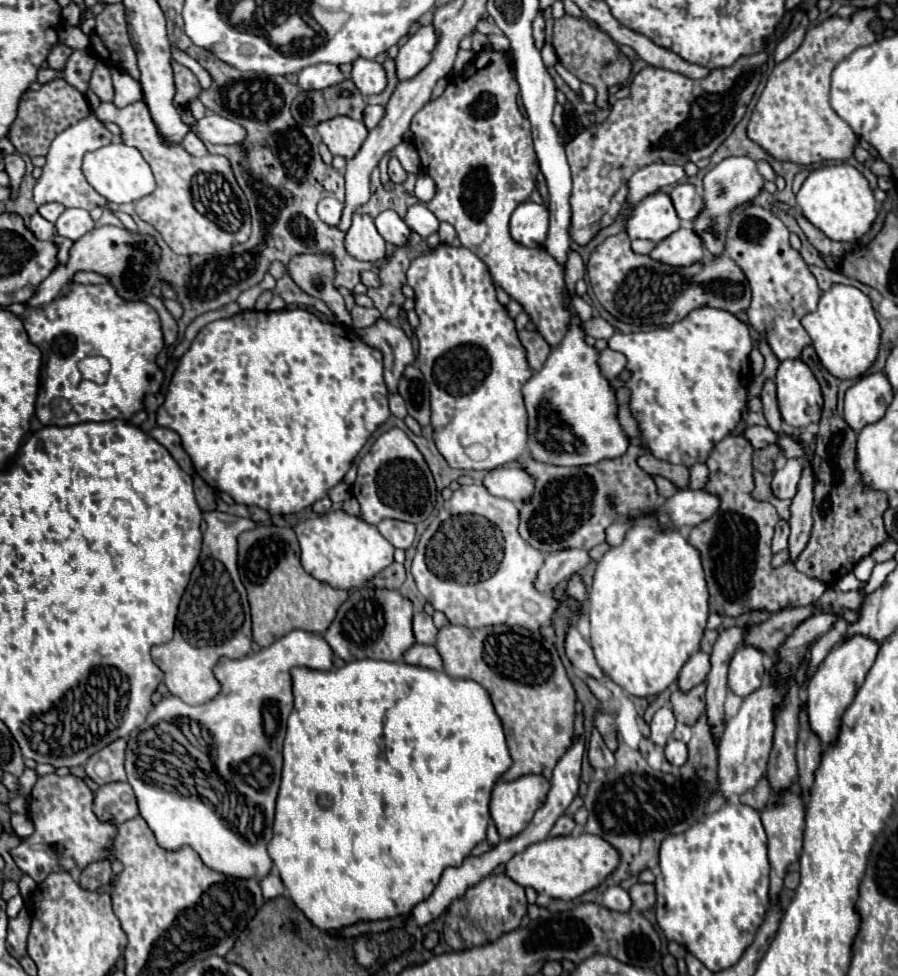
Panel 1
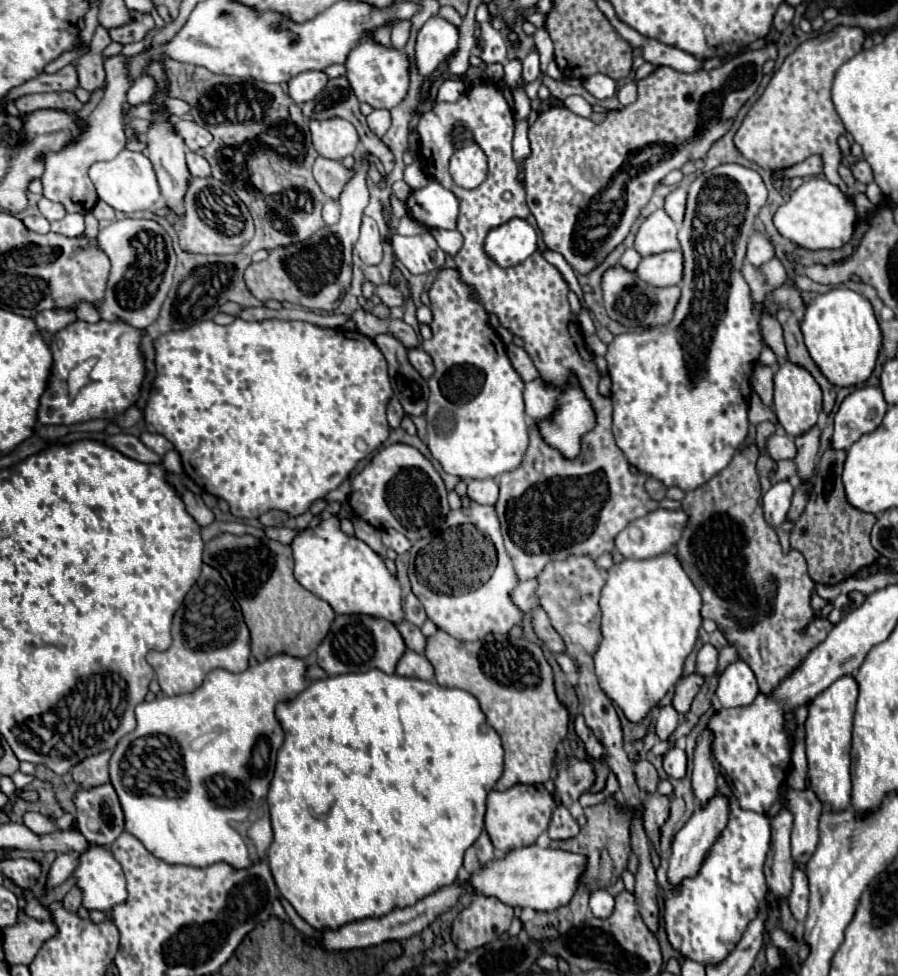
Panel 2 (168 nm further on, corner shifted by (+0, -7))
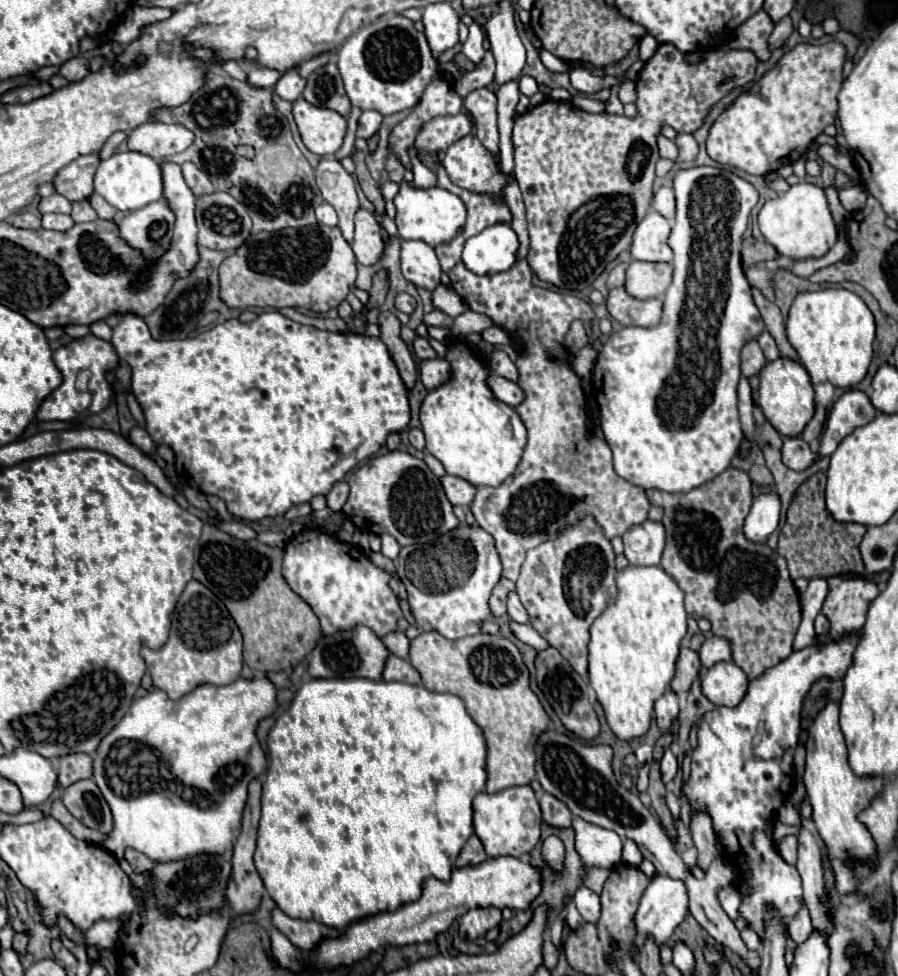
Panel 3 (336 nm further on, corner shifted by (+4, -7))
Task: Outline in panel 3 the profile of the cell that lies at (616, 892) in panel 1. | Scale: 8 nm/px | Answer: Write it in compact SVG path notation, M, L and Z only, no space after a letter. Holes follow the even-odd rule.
M579 887L573 895L573 903L577 905L581 917L589 923L595 923L601 915L601 903L599 903L599 895L593 893L587 887Z

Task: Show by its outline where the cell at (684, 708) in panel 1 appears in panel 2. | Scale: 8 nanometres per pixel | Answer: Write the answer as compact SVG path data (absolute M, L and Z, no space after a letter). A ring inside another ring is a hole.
M693 673L693 675L685 677L685 679L681 679L681 681L675 685L673 707L675 707L677 713L681 713L681 715L687 715L687 713L689 713L691 703L693 703L693 699L695 699L695 695L699 693L701 685L703 685L703 677L697 675L697 673Z

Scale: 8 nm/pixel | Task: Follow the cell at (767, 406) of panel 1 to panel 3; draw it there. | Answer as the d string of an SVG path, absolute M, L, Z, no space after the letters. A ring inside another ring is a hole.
M747 341L741 349L741 371L745 377L751 377L755 373L759 373L759 369L765 365L765 355L759 347L757 341Z

